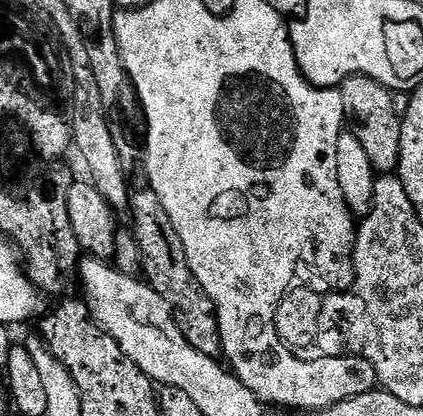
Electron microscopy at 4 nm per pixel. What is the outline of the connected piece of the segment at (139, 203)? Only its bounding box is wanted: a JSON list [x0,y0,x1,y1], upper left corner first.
[130,180,224,358]

